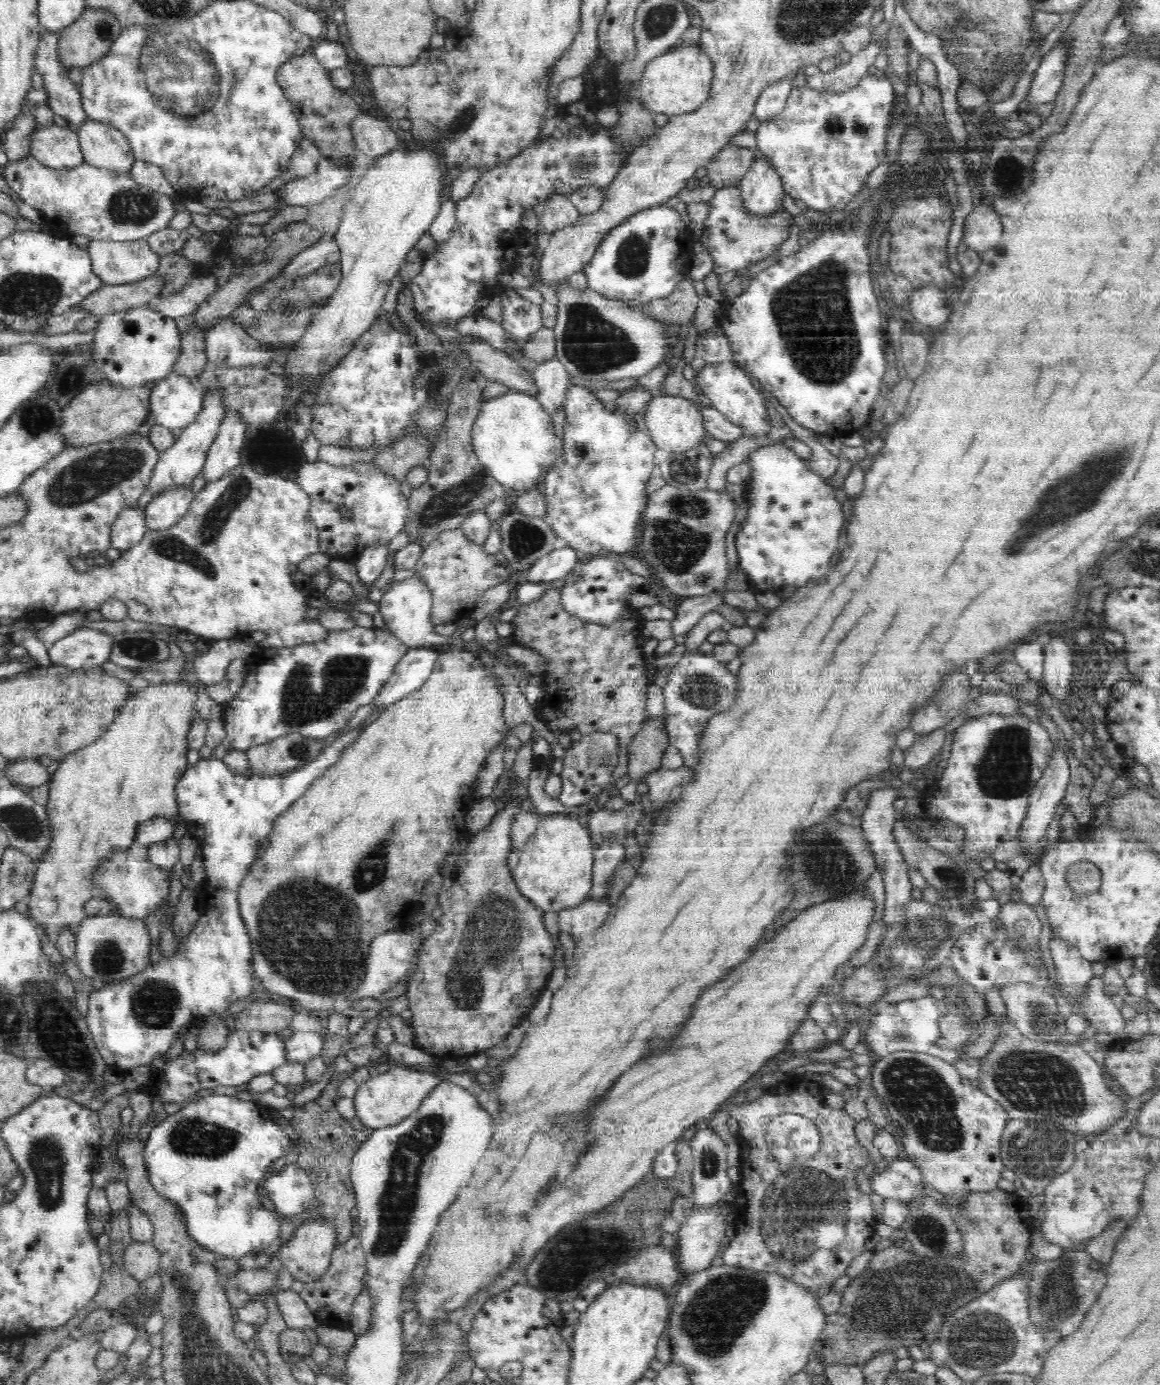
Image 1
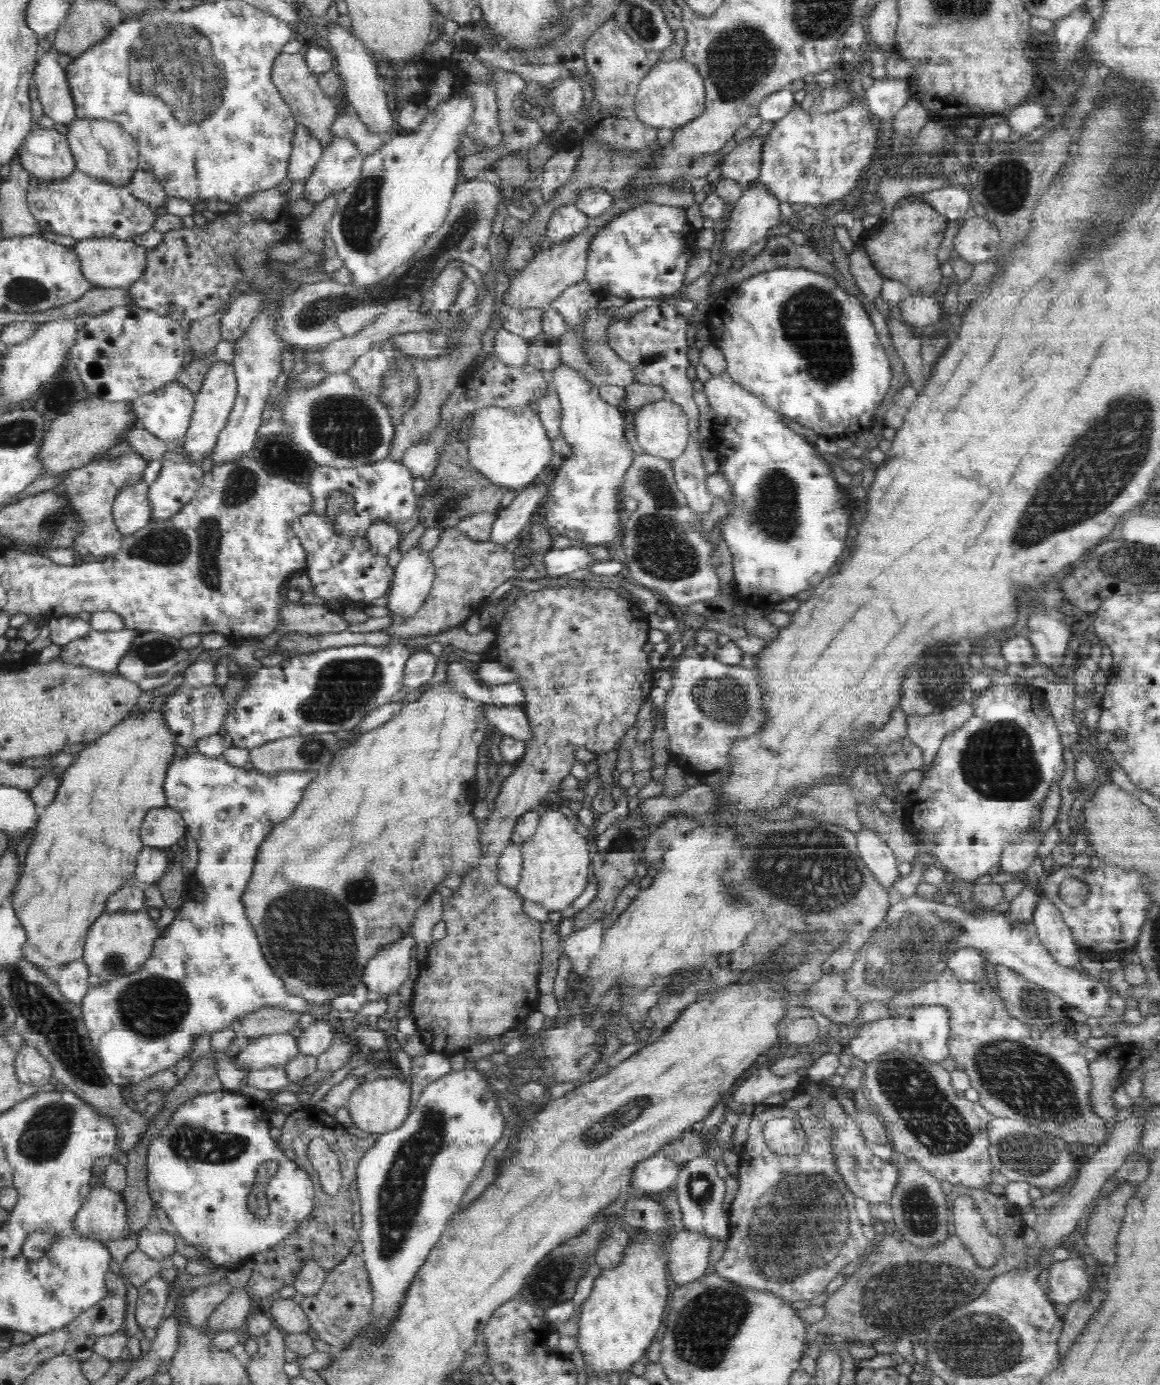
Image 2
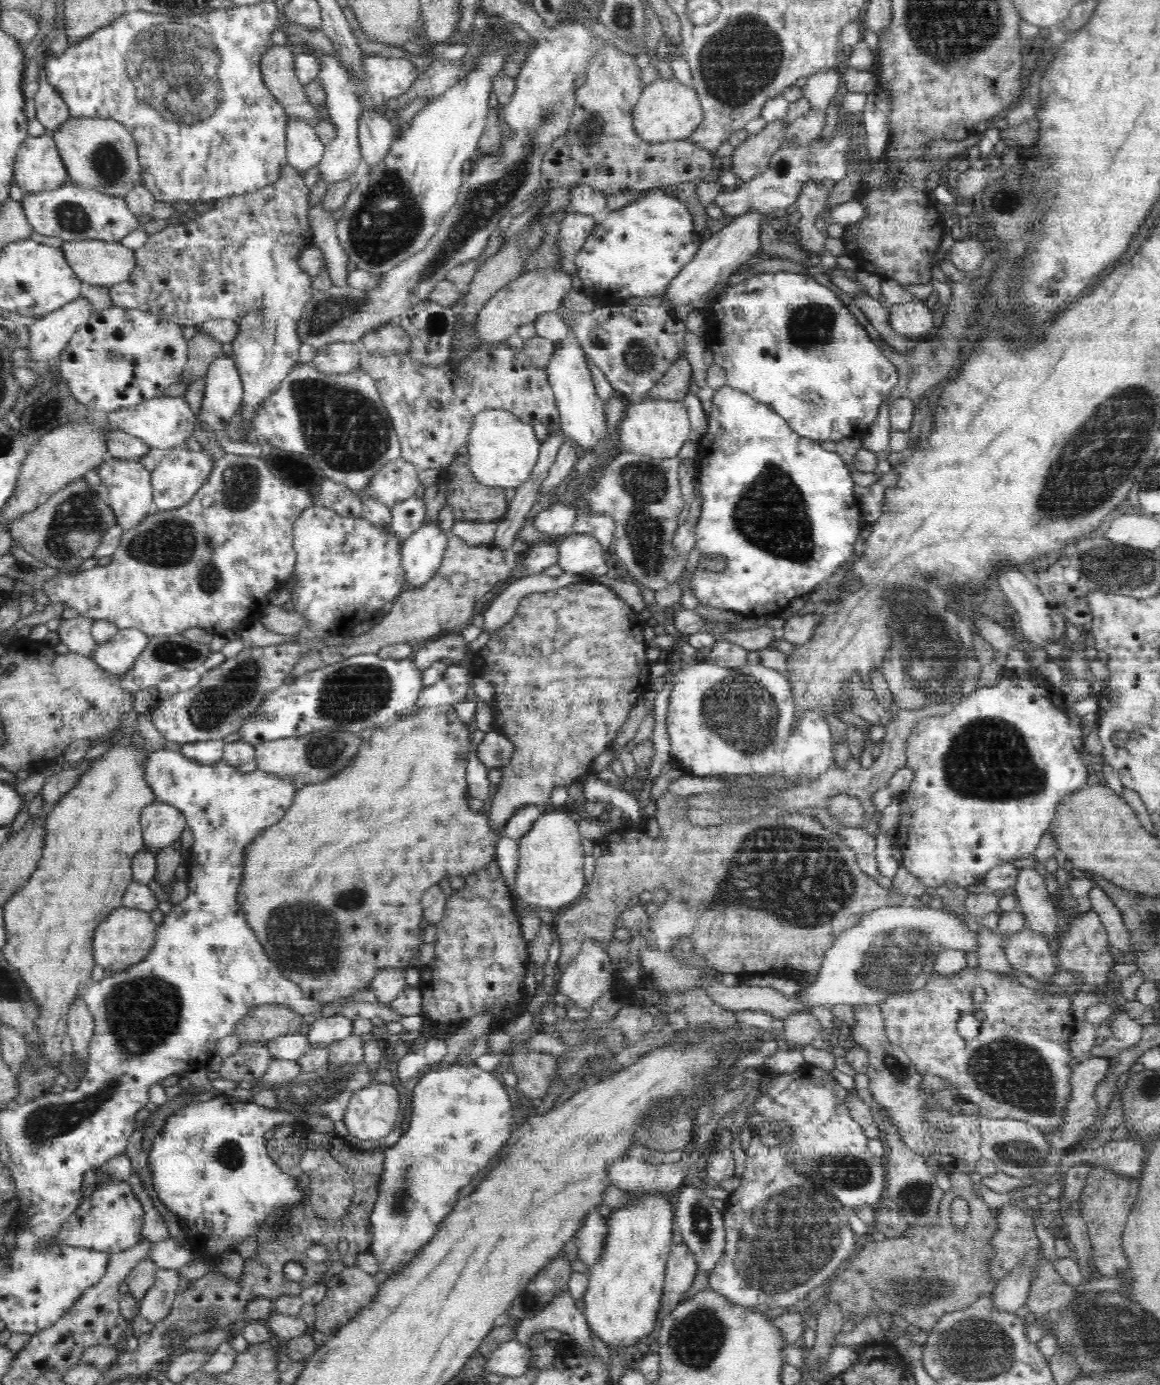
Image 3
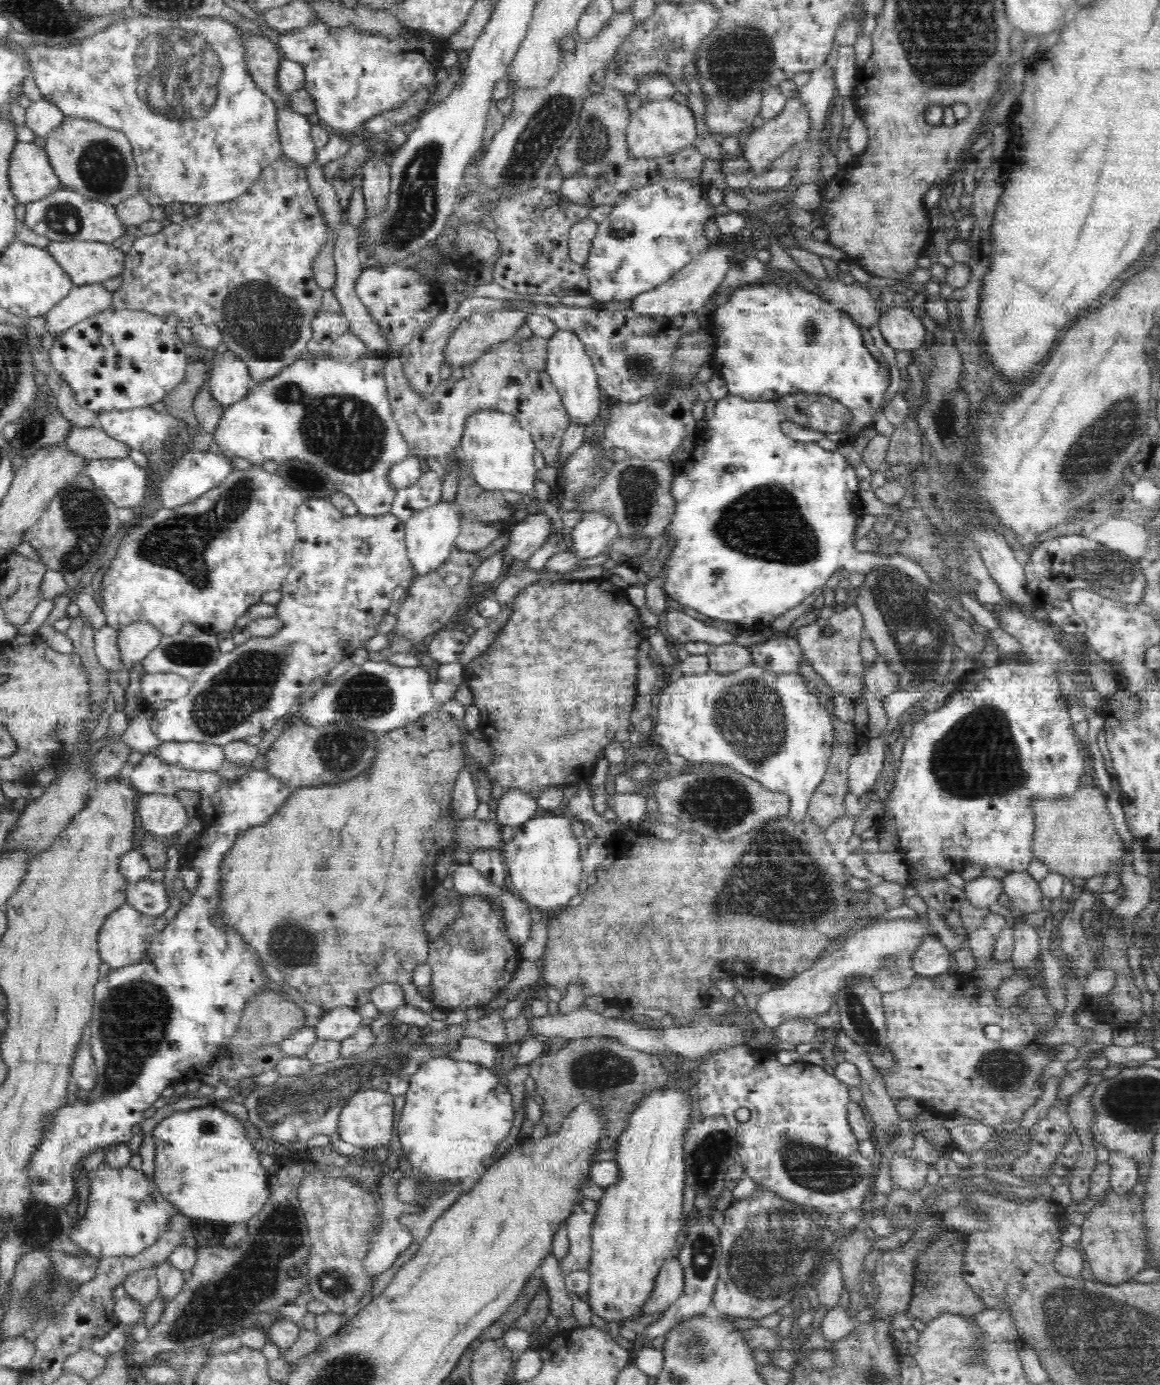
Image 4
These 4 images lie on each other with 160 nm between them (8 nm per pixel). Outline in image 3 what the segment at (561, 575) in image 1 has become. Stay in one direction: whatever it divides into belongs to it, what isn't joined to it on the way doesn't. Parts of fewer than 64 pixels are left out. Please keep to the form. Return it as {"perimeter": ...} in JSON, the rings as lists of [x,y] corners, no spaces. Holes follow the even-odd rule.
{"perimeter":[[[575,533],[560,537],[558,543],[558,560],[564,572],[582,575],[592,572],[604,576],[608,572],[605,560],[602,560],[602,546],[590,533]]]}

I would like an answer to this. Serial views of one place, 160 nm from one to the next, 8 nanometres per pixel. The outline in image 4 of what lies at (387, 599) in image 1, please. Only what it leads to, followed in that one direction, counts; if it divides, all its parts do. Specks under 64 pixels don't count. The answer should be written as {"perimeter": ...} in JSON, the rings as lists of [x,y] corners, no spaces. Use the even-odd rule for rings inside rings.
{"perimeter":[[[441,499],[434,506],[418,510],[410,517],[410,520],[405,522],[408,560],[412,563],[415,574],[426,574],[448,560],[450,551],[455,547],[456,538],[460,534],[460,524],[463,520],[454,502]]]}

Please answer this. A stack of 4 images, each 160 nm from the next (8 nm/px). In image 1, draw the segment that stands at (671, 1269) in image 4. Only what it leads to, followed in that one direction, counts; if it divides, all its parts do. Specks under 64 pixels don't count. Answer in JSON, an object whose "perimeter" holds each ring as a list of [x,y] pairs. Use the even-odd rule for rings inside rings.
{"perimeter":[[[720,1206],[698,1208],[681,1223],[676,1237],[676,1259],[683,1277],[711,1266],[720,1242],[725,1238],[726,1222],[720,1216]]]}

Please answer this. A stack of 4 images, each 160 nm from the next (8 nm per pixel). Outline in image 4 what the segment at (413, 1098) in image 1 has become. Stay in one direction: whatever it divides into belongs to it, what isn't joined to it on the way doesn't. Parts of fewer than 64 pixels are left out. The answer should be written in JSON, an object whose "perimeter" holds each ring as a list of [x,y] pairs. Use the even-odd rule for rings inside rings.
{"perimeter":[[[379,1088],[356,1093],[344,1106],[339,1116],[337,1131],[340,1138],[344,1142],[360,1147],[364,1151],[387,1146],[391,1140],[394,1120],[394,1101],[392,1097],[388,1091],[384,1092]]]}

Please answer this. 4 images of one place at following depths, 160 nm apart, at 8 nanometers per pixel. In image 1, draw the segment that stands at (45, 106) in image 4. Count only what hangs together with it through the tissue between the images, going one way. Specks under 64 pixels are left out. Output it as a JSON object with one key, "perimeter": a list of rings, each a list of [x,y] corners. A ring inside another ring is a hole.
{"perimeter":[[[40,30],[40,42],[34,58],[35,70],[41,74],[48,100],[47,107],[73,125],[81,125],[87,118],[81,103],[81,94],[68,77],[58,58],[59,31]]]}

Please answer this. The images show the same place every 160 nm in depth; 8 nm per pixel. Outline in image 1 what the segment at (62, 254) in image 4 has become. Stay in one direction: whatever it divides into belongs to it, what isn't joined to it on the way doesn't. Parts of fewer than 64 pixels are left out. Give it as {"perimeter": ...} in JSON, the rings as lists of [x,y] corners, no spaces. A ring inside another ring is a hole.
{"perimeter":[[[146,239],[138,241],[101,241],[91,240],[86,247],[91,255],[92,272],[101,278],[104,285],[133,283],[146,277],[152,277],[159,268],[161,255],[151,249]]]}

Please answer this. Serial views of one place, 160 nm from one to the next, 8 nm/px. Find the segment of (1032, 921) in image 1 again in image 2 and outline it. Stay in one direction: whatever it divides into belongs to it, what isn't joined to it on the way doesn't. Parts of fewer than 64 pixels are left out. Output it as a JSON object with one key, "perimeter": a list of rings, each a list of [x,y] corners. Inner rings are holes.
{"perimeter":[[[916,895],[892,903],[884,922],[874,929],[855,956],[852,968],[846,971],[846,992],[860,1003],[888,1002],[893,996],[916,990],[928,981],[928,977],[947,969],[946,957],[955,950],[972,947],[977,948],[992,965],[1010,968],[1063,998],[1068,1006],[1078,1008],[1089,1017],[1102,1019],[1103,1014],[1112,1009],[1107,982],[1094,980],[1080,968],[1065,968],[1057,964],[1050,951],[1042,946],[1033,923],[1015,924],[1009,916],[994,911],[976,917],[971,909],[946,906],[941,901],[930,901]]]}

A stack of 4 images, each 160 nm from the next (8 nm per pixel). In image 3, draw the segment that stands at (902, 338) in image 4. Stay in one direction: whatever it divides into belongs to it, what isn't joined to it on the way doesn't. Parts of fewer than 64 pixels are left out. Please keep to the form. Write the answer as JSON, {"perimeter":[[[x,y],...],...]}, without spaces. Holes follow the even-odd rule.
{"perimeter":[[[921,300],[891,305],[890,326],[894,332],[908,339],[918,340],[929,337],[934,331],[930,309]]]}

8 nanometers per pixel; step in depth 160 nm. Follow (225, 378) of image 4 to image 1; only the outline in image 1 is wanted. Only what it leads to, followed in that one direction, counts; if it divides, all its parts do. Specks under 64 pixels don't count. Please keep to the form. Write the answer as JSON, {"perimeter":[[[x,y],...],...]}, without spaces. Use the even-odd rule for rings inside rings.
{"perimeter":[[[208,390],[208,392],[203,391],[203,394],[202,410],[196,416],[196,420],[182,429],[182,434],[175,440],[172,446],[159,454],[158,462],[154,472],[152,472],[148,486],[148,490],[154,496],[158,496],[158,494],[162,494],[162,492],[166,492],[170,488],[182,488],[182,486],[192,485],[194,478],[204,468],[208,450],[210,450],[210,446],[219,432],[227,410],[225,410],[224,398],[221,392],[217,392],[217,390],[212,390],[211,392],[211,390]]]}

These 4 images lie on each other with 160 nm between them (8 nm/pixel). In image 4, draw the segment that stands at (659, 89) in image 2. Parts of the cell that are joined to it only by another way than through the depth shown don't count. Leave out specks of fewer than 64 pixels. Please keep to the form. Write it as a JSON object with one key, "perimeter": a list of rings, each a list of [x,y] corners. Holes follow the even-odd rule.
{"perimeter":[[[672,98],[644,102],[629,118],[625,132],[628,151],[634,159],[650,160],[681,152],[696,140],[696,125],[693,112]]]}

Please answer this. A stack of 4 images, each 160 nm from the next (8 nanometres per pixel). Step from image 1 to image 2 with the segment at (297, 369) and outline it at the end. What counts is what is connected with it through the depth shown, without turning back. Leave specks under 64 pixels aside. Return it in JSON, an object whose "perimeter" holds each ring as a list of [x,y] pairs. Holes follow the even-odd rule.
{"perimeter":[[[464,93],[451,95],[449,99],[436,106],[433,111],[429,111],[428,116],[418,128],[408,130],[406,135],[397,135],[384,143],[382,148],[376,150],[374,154],[365,156],[360,178],[357,178],[350,186],[337,193],[337,207],[332,215],[329,231],[337,248],[337,256],[342,260],[343,266],[352,273],[350,285],[356,285],[356,287],[363,289],[384,280],[397,266],[403,265],[407,260],[410,260],[410,257],[413,257],[424,246],[427,238],[444,224],[457,187],[456,184],[458,184],[456,180],[458,180],[458,174],[460,174],[460,156],[457,154],[459,147],[462,147],[460,140],[462,140],[462,136],[466,135],[466,128],[472,122],[472,114],[474,114],[472,97],[468,97]]]}

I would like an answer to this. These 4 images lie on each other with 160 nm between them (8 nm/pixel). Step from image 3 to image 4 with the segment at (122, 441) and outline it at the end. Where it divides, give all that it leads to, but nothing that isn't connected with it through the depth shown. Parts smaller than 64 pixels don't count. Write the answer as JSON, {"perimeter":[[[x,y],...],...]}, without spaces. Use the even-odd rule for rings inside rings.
{"perimeter":[[[74,427],[63,441],[66,450],[86,460],[128,457],[130,448],[127,444],[108,436],[98,428],[84,429]]]}

